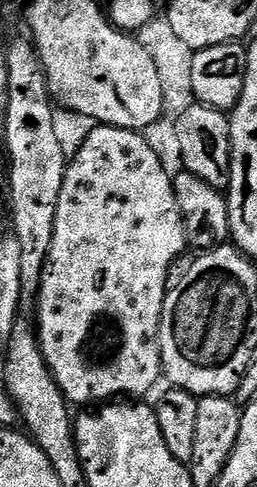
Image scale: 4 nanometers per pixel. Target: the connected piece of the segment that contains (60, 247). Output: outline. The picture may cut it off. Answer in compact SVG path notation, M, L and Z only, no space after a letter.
M96 124L91 128L93 130L85 136L80 151L74 154L68 163L66 180L62 184L62 196L58 196L58 216L54 218L54 244L50 248L44 265L38 295L38 301L40 301L40 326L38 322L40 351L43 352L46 364L54 376L58 388L64 393L64 397L73 407L84 406L80 408L88 408L93 404L104 404L109 400L119 399L121 396L132 396L128 394L144 394L156 381L161 381L160 321L164 311L164 297L170 289L168 273L171 272L176 257L183 252L184 246L189 245L184 217L178 208L178 200L172 187L173 177L162 168L157 153L150 148L143 133L103 124Z

